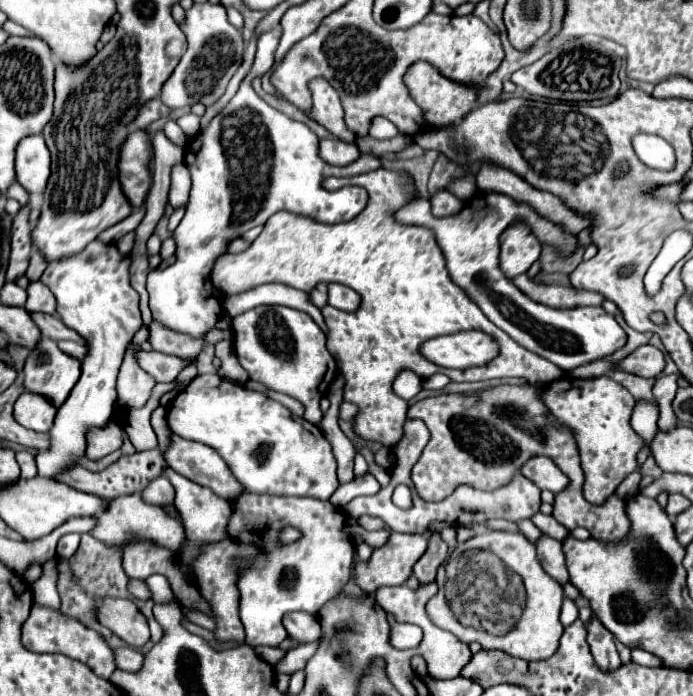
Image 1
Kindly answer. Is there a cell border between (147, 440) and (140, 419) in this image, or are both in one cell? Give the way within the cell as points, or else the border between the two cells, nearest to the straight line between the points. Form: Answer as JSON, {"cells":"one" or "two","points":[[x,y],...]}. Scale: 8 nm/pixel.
{"cells":"one","points":[[142,430]]}

